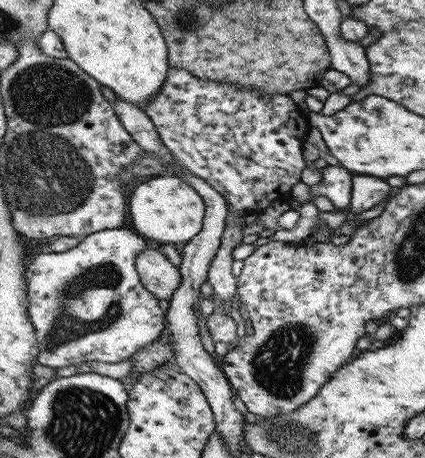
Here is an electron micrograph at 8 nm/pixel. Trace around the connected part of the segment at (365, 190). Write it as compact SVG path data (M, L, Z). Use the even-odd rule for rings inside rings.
M357 174L353 177L353 193L347 210L359 215L375 207L389 195L391 188L385 178Z

